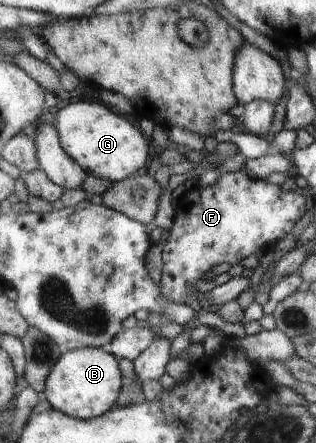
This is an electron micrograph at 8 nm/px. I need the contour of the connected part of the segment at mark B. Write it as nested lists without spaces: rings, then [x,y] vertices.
[[[85,347],[64,351],[45,381],[45,396],[52,408],[73,418],[91,420],[109,413],[121,390],[121,366],[103,349]]]

